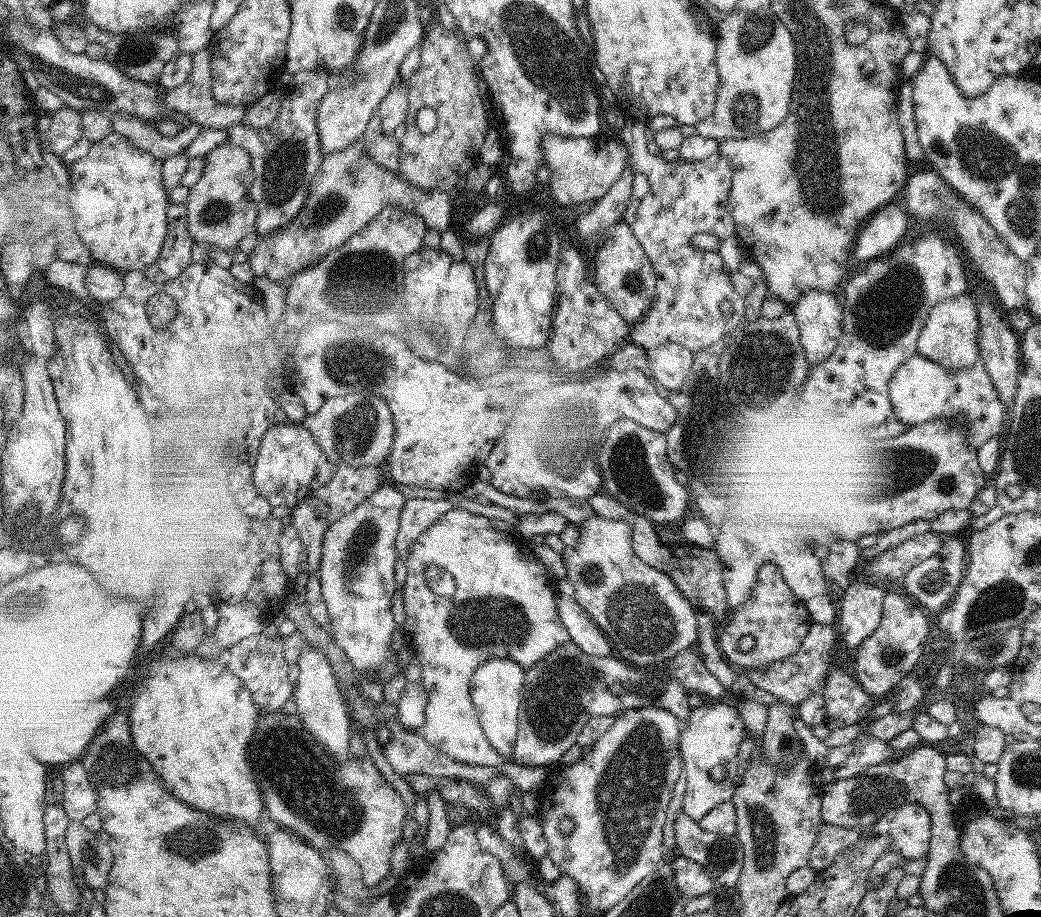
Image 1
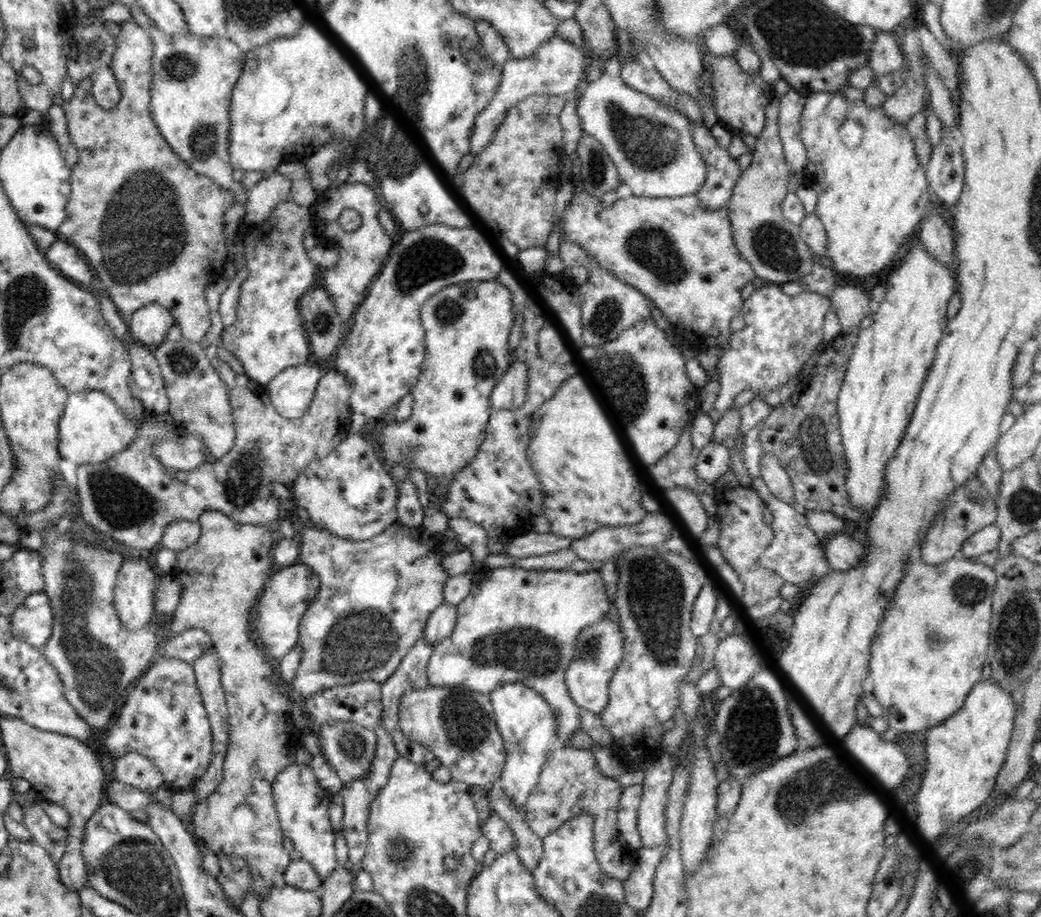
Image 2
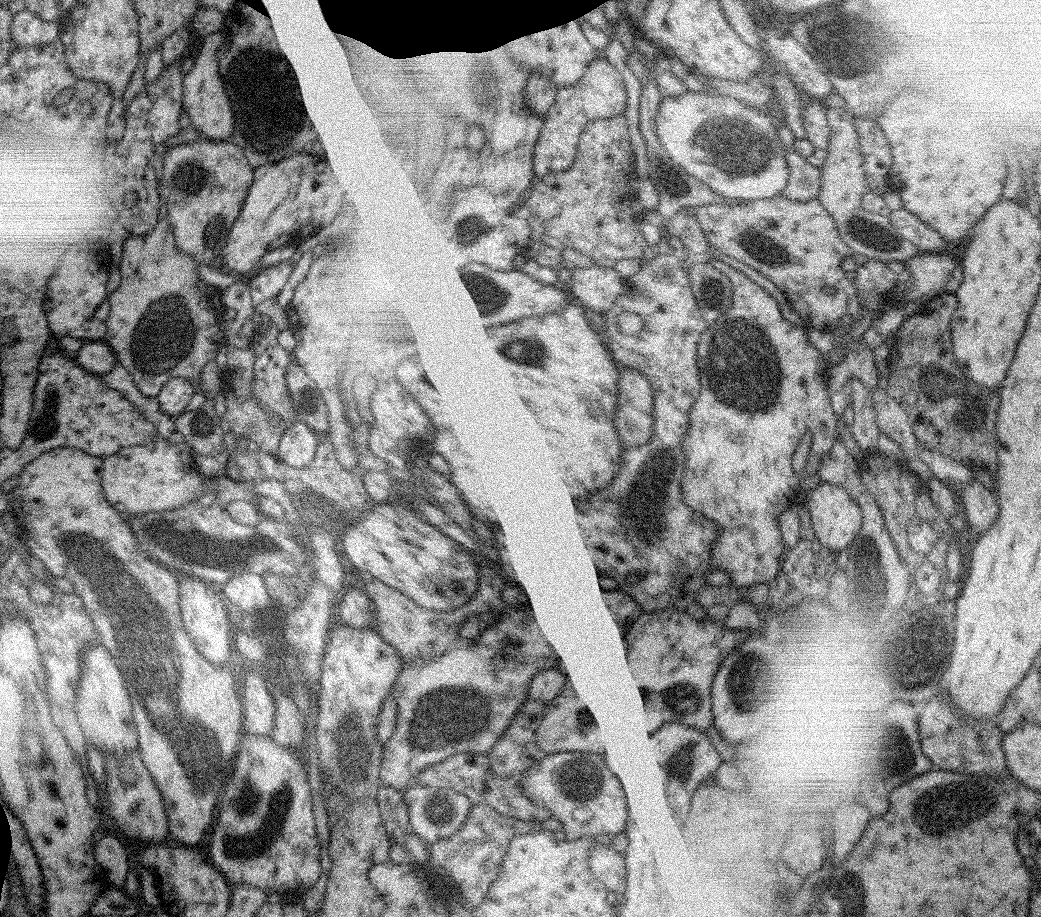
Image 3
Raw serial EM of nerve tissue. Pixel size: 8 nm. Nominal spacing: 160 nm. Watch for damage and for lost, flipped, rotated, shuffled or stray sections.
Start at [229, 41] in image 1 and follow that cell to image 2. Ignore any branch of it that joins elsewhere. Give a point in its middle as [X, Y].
[741, 99]

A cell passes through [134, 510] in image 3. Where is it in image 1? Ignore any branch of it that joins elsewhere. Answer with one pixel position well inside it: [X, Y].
[921, 390]

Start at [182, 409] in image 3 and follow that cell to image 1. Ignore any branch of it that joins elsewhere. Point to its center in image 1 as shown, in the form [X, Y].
[817, 317]

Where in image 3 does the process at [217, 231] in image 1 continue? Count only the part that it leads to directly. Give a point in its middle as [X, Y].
[868, 233]

